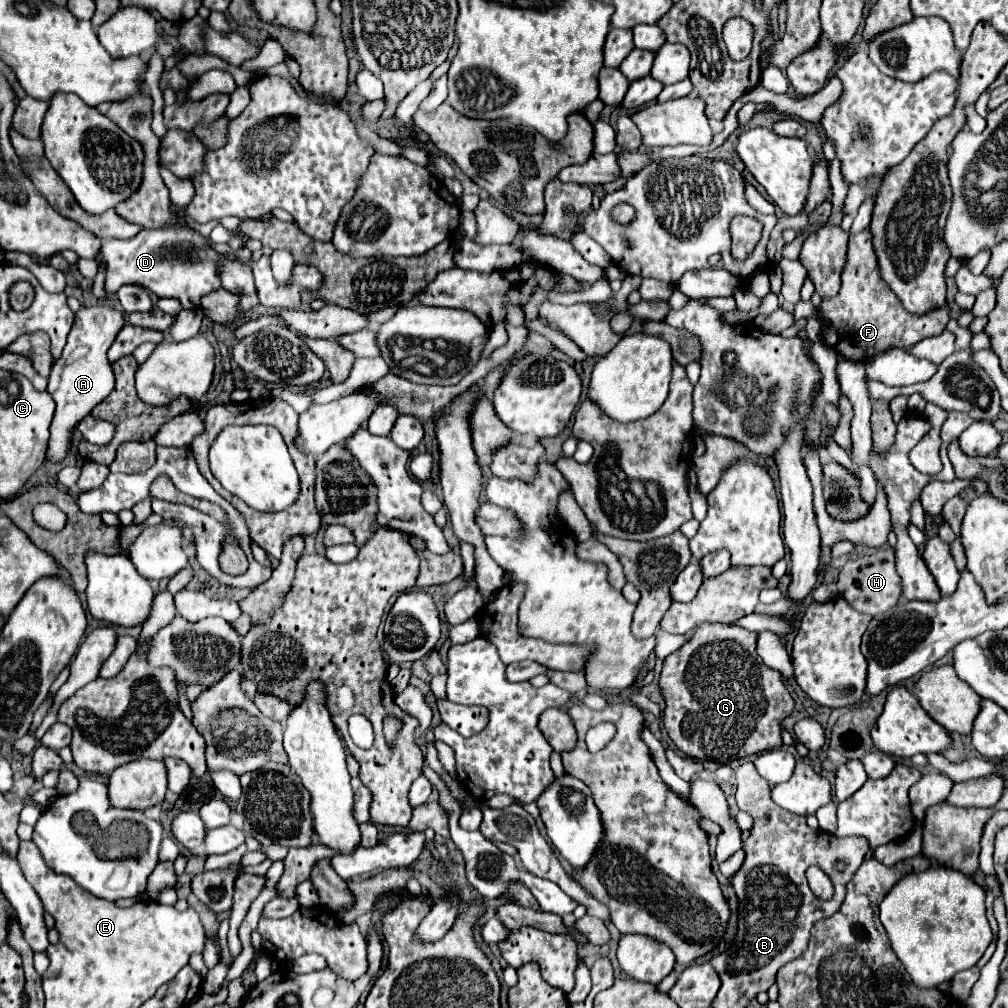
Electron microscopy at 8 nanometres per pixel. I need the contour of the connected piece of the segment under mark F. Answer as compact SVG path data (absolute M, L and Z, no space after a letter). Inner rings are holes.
M866 228L858 234L850 234L848 260L842 272L840 292L832 298L822 298L822 304L816 310L816 318L822 322L822 342L828 348L846 360L868 362L880 352L888 352L890 348L910 350L916 342L942 334L950 320L950 306L946 304L932 308L922 316L906 312L898 296L880 276L872 234Z

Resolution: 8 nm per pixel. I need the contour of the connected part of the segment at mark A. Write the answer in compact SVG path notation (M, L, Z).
M98 304L92 308L80 308L76 312L74 326L68 334L68 342L64 346L62 356L52 364L48 376L48 394L56 402L56 416L52 422L52 436L48 440L46 460L52 464L62 464L72 448L72 434L78 426L78 420L90 414L90 410L100 404L114 388L114 374L112 366L106 358L110 344L114 342L116 334L124 326L122 312L114 310L108 304Z

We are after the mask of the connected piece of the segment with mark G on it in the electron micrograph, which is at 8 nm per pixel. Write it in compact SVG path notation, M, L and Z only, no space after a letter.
M726 624L698 626L688 644L666 656L660 674L660 686L666 690L664 728L670 740L682 754L702 762L712 760L716 764L728 764L736 758L780 748L782 724L794 712L794 698L782 682L782 674L774 668L768 668L756 652L756 634Z

